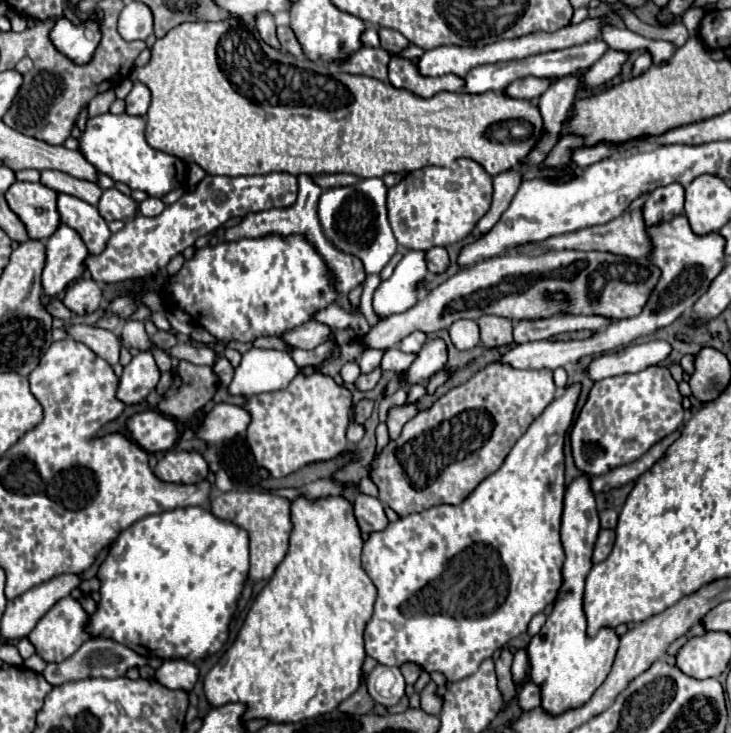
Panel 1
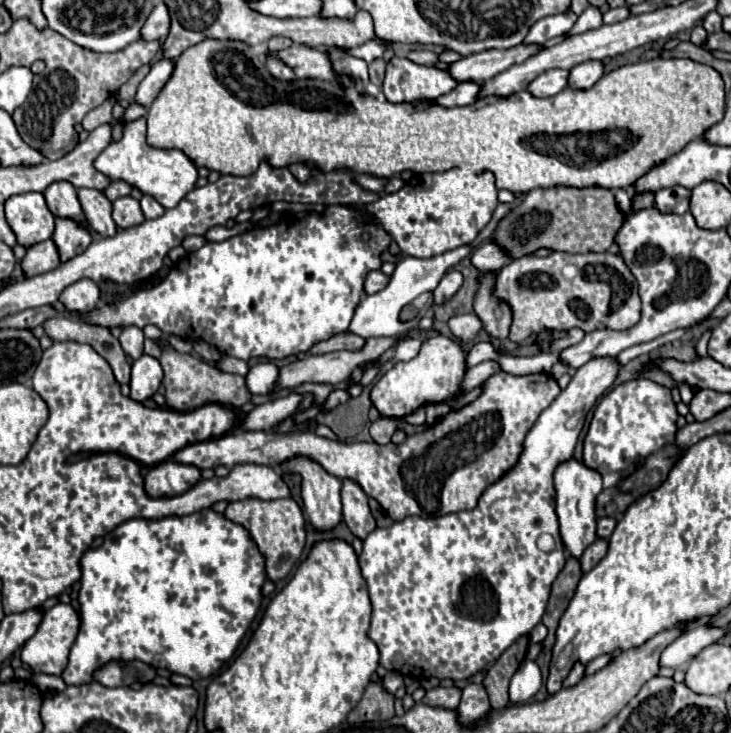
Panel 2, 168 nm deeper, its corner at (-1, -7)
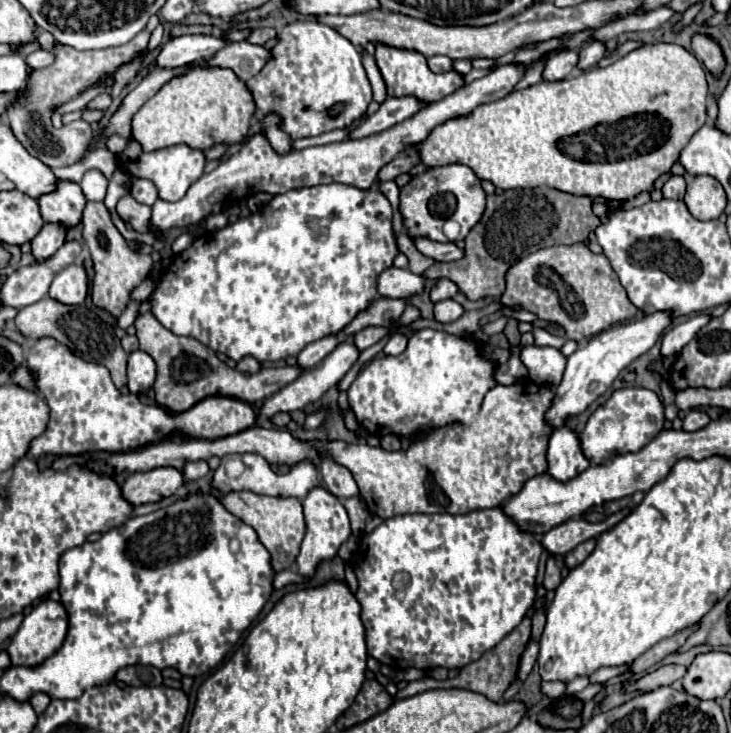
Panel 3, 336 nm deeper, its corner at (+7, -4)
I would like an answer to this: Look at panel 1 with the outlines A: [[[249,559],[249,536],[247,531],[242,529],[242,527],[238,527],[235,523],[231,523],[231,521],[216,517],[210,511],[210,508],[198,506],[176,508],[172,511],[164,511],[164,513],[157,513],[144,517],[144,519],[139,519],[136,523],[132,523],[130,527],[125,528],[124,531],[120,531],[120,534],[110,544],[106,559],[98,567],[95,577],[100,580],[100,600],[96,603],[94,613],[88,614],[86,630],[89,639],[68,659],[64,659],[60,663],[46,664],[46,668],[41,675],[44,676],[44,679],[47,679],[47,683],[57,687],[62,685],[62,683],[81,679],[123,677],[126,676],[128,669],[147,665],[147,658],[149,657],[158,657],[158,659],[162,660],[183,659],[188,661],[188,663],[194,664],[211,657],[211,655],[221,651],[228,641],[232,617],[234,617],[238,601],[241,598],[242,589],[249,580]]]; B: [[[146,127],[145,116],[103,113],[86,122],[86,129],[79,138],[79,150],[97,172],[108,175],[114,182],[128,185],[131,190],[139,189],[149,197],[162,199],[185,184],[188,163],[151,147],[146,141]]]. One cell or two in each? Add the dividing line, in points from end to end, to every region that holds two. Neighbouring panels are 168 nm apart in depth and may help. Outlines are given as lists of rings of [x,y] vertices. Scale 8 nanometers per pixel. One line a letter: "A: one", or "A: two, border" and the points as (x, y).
A: two, border (89, 638), (111, 638), (147, 657)
B: one

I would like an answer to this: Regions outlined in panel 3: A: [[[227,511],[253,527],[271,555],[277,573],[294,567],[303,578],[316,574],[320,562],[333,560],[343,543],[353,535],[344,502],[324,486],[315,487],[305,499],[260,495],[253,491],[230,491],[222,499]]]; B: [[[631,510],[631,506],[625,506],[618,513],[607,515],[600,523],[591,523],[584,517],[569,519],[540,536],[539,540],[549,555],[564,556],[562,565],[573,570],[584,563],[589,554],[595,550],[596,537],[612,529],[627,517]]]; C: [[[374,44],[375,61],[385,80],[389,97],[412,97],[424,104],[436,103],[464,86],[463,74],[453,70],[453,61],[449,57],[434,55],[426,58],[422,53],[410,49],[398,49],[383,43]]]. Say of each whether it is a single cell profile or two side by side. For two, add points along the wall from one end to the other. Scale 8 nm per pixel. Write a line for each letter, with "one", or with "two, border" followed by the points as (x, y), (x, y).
A: two, border (302, 500), (305, 531), (294, 567)
B: two, border (595, 538), (588, 538), (580, 542), (563, 555)
C: two, border (427, 58), (427, 65), (434, 72), (454, 70)

